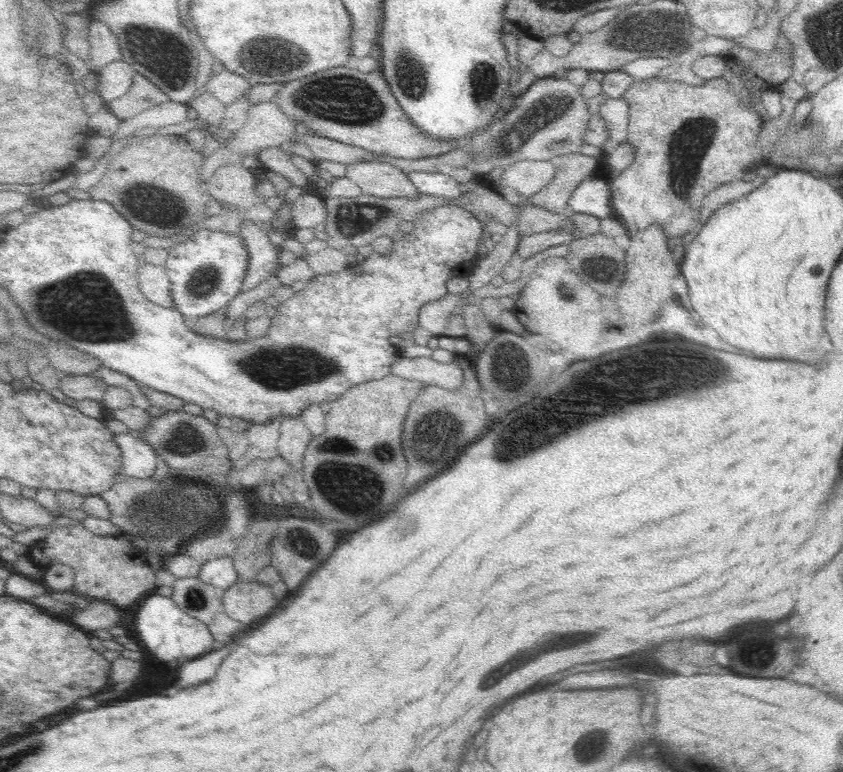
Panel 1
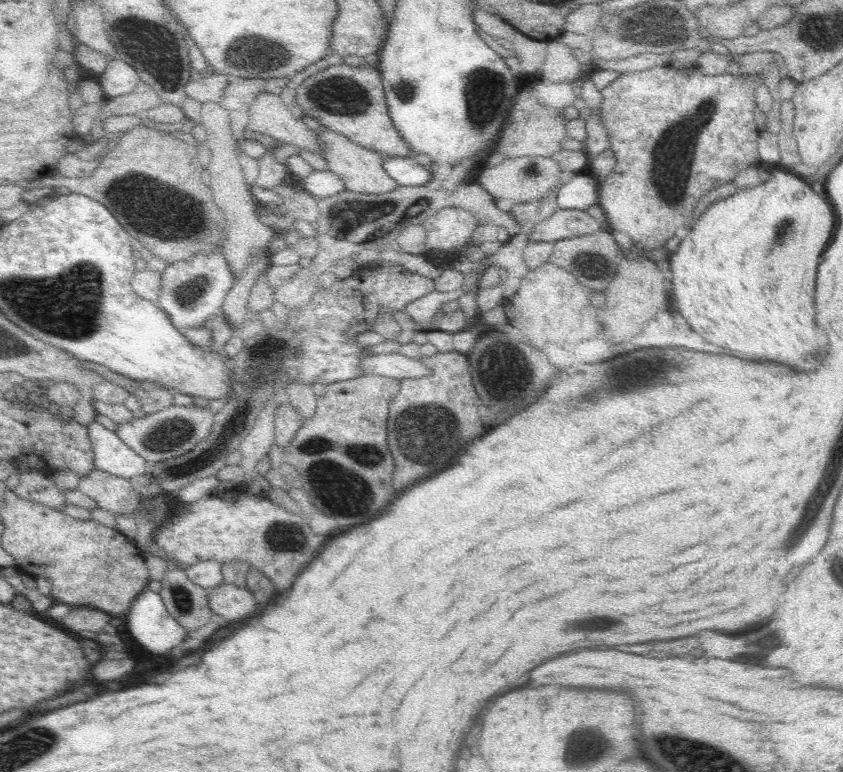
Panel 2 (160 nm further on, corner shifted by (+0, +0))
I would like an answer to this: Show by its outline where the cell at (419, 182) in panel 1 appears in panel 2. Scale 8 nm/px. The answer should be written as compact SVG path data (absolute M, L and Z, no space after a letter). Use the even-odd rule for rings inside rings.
M415 156L382 157L382 167L392 180L402 186L424 186L428 180L433 180L431 171L418 164Z

